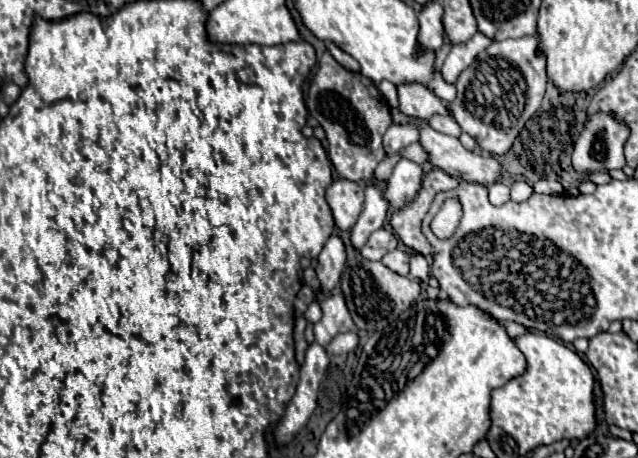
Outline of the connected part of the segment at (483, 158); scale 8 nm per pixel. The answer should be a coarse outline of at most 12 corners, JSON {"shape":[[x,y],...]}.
{"shape":[[426,121],[420,143],[434,167],[468,183],[502,179],[496,157],[466,151]]}

